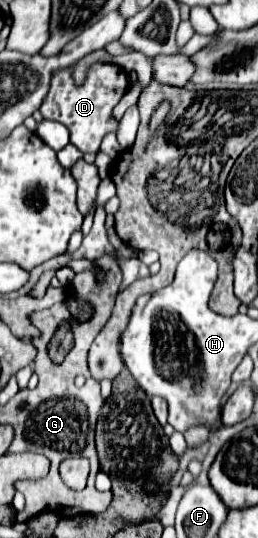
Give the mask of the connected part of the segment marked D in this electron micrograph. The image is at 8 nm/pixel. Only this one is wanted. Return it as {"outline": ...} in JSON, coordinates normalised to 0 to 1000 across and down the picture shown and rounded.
{"outline":[[[376,117],[345,128],[322,162],[291,162],[275,147],[275,128],[236,128],[205,139],[190,177],[159,195],[159,210],[190,225],[229,225],[275,243],[275,266],[322,284],[384,284],[391,262],[422,247],[453,247],[461,221],[438,217],[438,203],[500,169],[500,143],[477,125],[438,117]]]}

